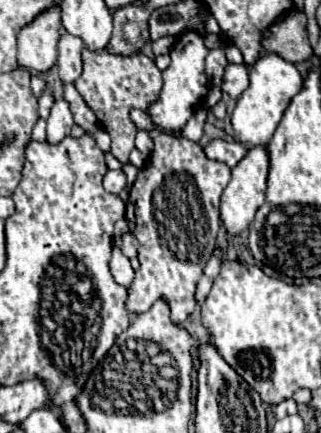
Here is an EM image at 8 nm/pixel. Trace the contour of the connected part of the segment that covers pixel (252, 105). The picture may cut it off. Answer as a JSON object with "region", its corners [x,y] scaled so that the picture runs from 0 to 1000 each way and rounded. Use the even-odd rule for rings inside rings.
{"region":[[[850,122],[801,136],[776,164],[776,201],[751,215],[720,261],[720,289],[732,303],[732,321],[776,339],[794,339],[794,335],[826,339],[844,326],[857,293],[869,289],[894,242],[938,210],[938,201],[944,201],[944,178],[931,173],[913,145],[882,141],[869,127],[850,127]]]}

